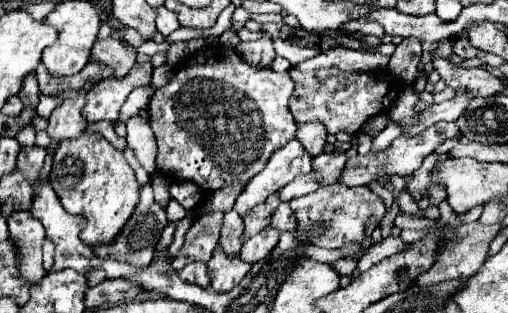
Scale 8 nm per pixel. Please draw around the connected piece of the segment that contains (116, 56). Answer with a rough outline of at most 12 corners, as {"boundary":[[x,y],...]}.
{"boundary":[[109,37],[95,41],[91,57],[123,77],[135,63],[135,47]]}

